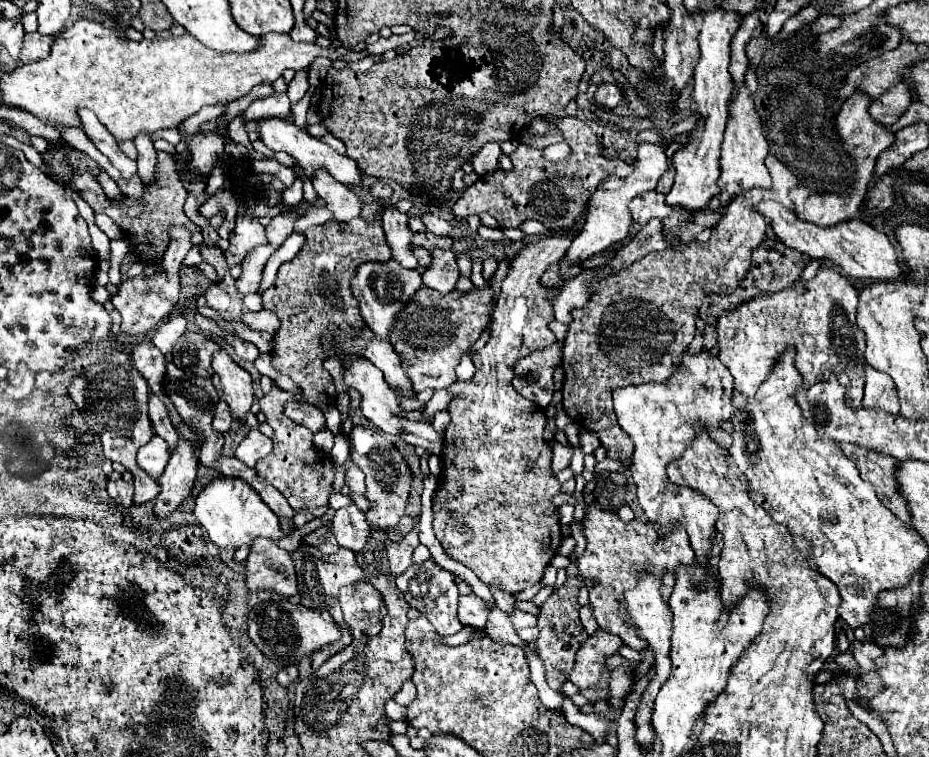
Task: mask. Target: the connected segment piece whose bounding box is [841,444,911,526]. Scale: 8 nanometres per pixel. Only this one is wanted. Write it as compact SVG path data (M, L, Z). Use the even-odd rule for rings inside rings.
M841 444L841 448L847 454L847 458L855 462L855 466L861 472L861 478L873 484L877 498L883 502L883 506L893 510L905 524L911 526L905 500L899 498L897 492L897 482L895 482L897 460L887 454L875 454L875 450L863 450L855 444Z

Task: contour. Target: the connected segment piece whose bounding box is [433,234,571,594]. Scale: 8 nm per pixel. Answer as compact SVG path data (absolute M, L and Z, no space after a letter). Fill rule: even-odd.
M569 234L569 236L535 238L535 240L527 242L527 244L523 246L521 252L515 254L515 258L511 260L509 272L507 272L507 276L505 276L505 280L503 280L503 284L501 284L501 294L499 294L499 298L497 298L497 304L495 304L495 308L493 308L493 318L491 318L491 326L489 326L489 340L487 340L487 344L485 344L481 350L473 352L473 356L471 356L471 358L473 358L473 364L475 364L475 368L477 368L475 376L473 376L469 382L455 382L455 384L451 384L451 386L447 388L447 392L453 396L453 400L451 400L449 406L447 406L447 412L449 412L449 416L451 416L451 422L447 424L445 436L443 436L443 446L445 446L445 450L443 450L443 456L441 456L441 460L443 460L443 468L441 468L441 476L439 476L439 482L441 482L441 484L439 484L439 488L437 488L437 492L435 492L435 500L433 500L433 516L435 516L435 520L433 520L433 530L435 530L435 536L437 536L437 540L441 542L443 550L447 552L447 556L451 556L453 560L457 560L457 562L461 562L463 566L471 568L473 574L475 574L485 586L491 586L493 582L499 582L499 588L501 588L503 592L509 592L509 594L517 594L517 592L521 592L521 590L527 590L527 588L539 584L541 578L543 578L545 566L551 562L551 558L557 554L557 550L559 550L559 546L561 546L559 514L557 514L557 506L553 504L553 498L555 498L557 494L561 494L561 484L557 482L557 478L555 478L555 474L553 474L553 470L551 470L551 446L549 446L549 444L545 442L545 438L543 438L545 414L543 414L543 410L541 410L539 406L535 406L533 402L527 402L527 400L513 388L511 380L513 380L513 366L515 366L517 360L525 358L527 354L531 354L531 352L537 350L537 348L545 348L545 346L551 346L551 344L555 342L555 334L547 328L547 322L553 320L553 308L551 308L551 304L549 304L547 298L545 298L549 290L547 290L545 286L539 284L539 278L541 278L541 274L543 274L553 262L557 262L557 260L563 258L563 254L565 254L565 250L567 250L569 246L571 246L571 234Z

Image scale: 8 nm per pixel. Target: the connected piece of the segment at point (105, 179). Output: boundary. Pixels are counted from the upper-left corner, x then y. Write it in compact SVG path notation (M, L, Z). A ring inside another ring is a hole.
M101 172L101 174L99 174L99 184L103 186L105 194L107 194L111 200L121 200L121 198L123 198L123 194L121 194L119 186L109 178L109 174L107 174L107 172Z

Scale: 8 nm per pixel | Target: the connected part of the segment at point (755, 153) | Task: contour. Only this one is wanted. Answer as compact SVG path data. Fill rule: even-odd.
M733 84L727 108L729 108L729 120L727 120L727 126L723 132L723 142L721 142L721 158L719 158L721 176L717 182L717 186L721 188L719 200L723 206L733 198L733 194L743 194L745 190L749 190L753 186L759 186L759 188L771 186L769 172L763 164L763 160L769 152L769 144L763 134L761 116L757 114L751 92L745 84Z

